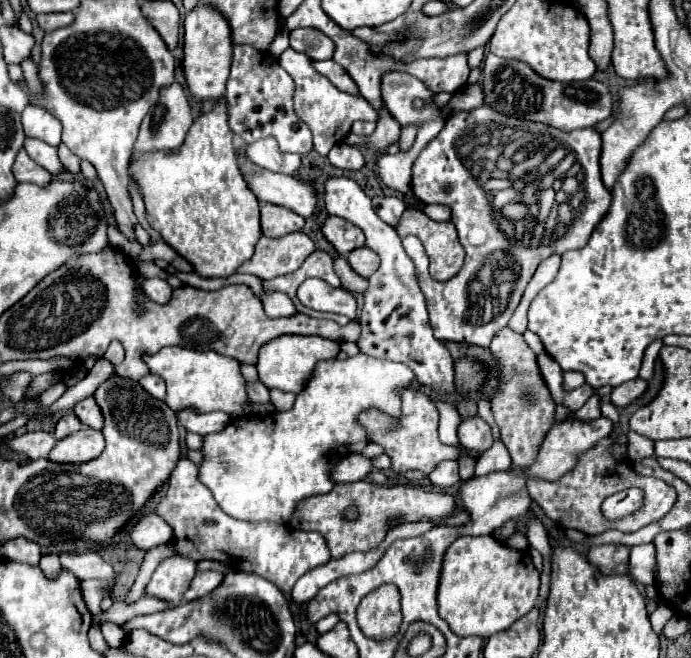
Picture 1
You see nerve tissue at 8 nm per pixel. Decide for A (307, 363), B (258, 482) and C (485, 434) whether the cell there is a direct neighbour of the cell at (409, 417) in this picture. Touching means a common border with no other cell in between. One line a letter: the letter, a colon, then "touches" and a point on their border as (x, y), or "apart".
A: apart
B: touches (382, 411)
C: touches (471, 450)

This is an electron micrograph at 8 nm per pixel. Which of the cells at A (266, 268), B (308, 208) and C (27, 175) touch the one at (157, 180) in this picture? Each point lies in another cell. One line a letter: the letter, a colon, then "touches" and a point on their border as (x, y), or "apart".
A: touches (251, 256)
B: touches (247, 184)
C: apart

